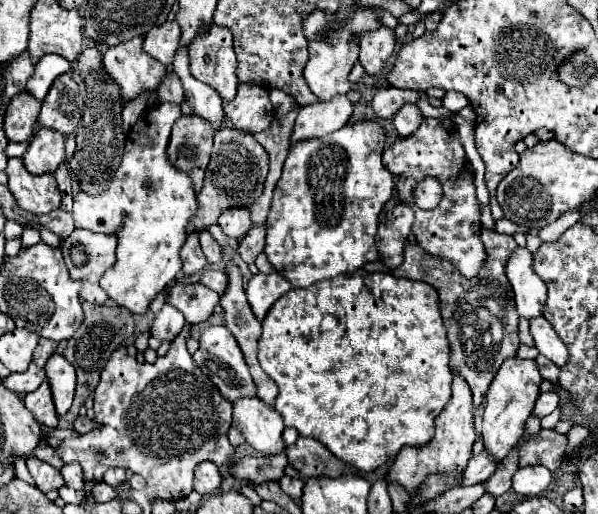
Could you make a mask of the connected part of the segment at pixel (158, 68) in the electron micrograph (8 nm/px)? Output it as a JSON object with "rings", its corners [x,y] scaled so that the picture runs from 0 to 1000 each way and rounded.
{"rings":[[[241,70],[237,74],[221,74],[217,82],[204,82],[204,89],[187,89],[174,101],[174,132],[184,144],[184,152],[204,171],[204,191],[207,198],[227,191],[237,175],[254,175],[268,163],[268,156],[278,144],[278,128],[254,113],[241,93],[237,93]]]}

